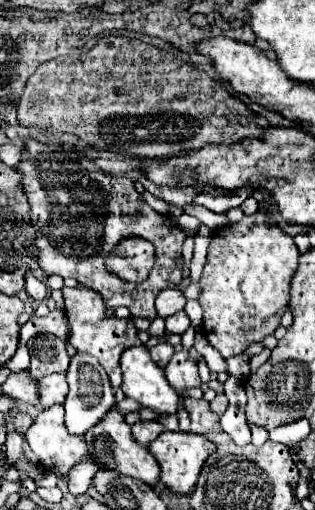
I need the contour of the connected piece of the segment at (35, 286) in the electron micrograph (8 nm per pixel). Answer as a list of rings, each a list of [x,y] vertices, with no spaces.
[[[32,273],[25,275],[25,289],[31,297],[35,299],[45,299],[45,284],[38,280]]]

